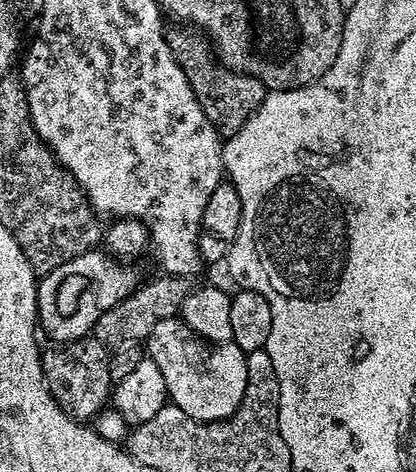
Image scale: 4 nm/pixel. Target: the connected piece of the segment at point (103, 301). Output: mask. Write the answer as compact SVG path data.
M96 249L81 253L77 257L73 257L73 261L65 261L65 265L57 265L57 269L42 276L37 283L39 288L37 323L42 334L44 331L52 339L50 342L55 345L71 343L74 339L88 338L94 332L95 323L101 317L101 313L105 313L105 309L113 309L113 305L117 305L117 301L125 301L125 297L129 297L129 293L133 293L139 286L141 276L131 267L134 266L130 262L120 261L108 254L106 250Z

